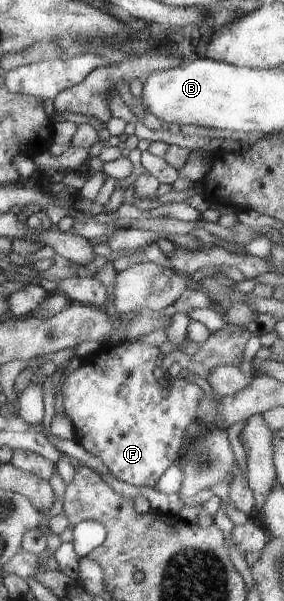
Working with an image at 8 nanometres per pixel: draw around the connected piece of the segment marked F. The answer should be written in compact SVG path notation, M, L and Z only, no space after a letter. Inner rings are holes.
M138 340L101 345L95 353L83 357L82 363L60 384L63 411L71 419L75 442L100 459L113 477L129 485L154 487L164 470L176 463L184 448L184 430L194 420L203 393L196 383L187 382L179 374L162 381L158 375L161 356L158 347Z

